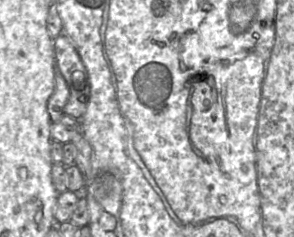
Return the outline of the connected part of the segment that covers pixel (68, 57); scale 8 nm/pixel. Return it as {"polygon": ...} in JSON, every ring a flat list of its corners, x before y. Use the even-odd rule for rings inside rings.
{"polygon":[[65,34,54,39,54,58,55,67,62,74,69,89,64,113,80,120,90,99,90,79,75,46]]}

